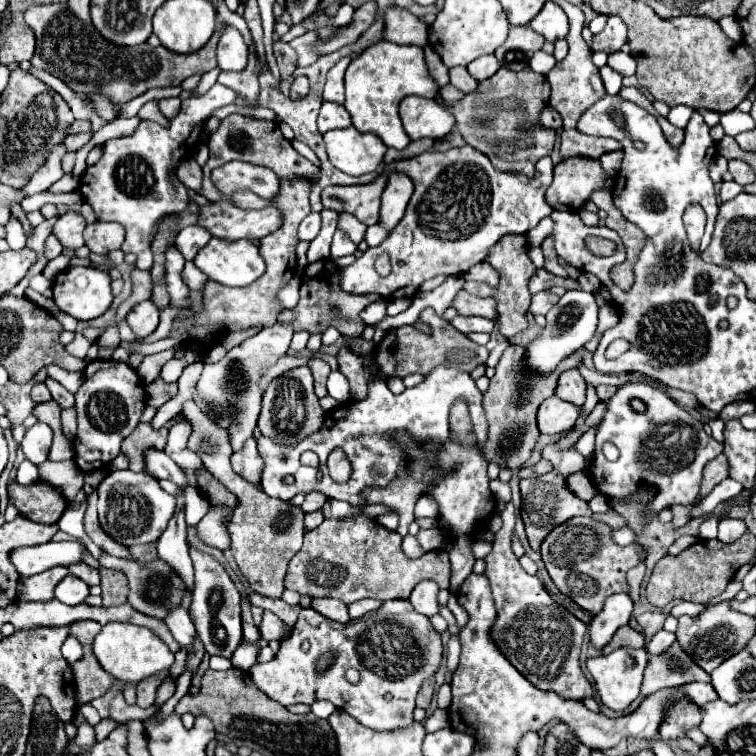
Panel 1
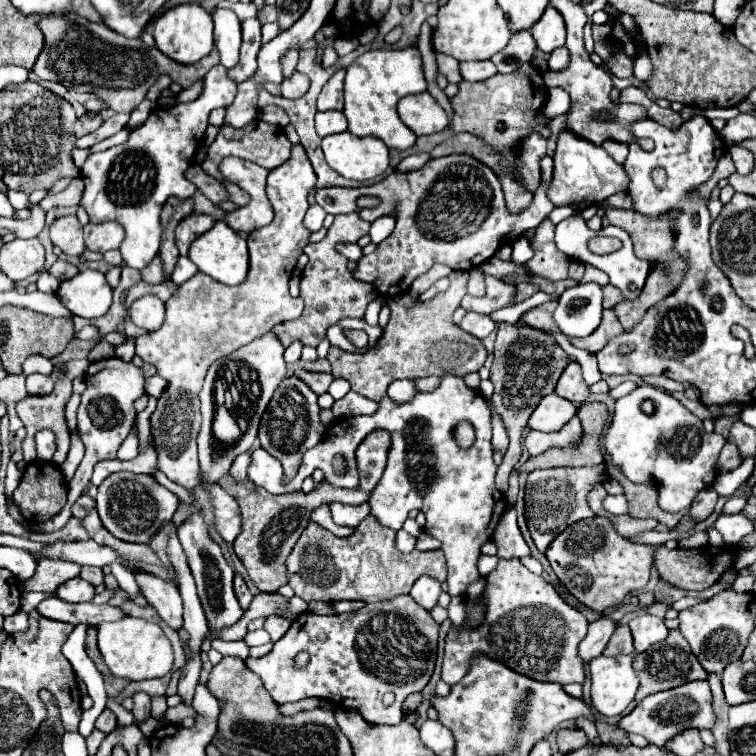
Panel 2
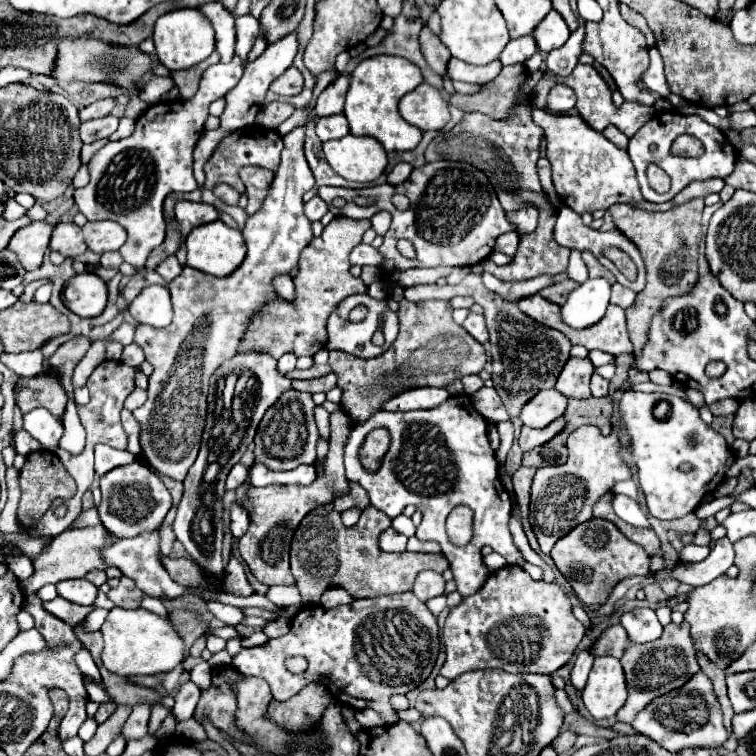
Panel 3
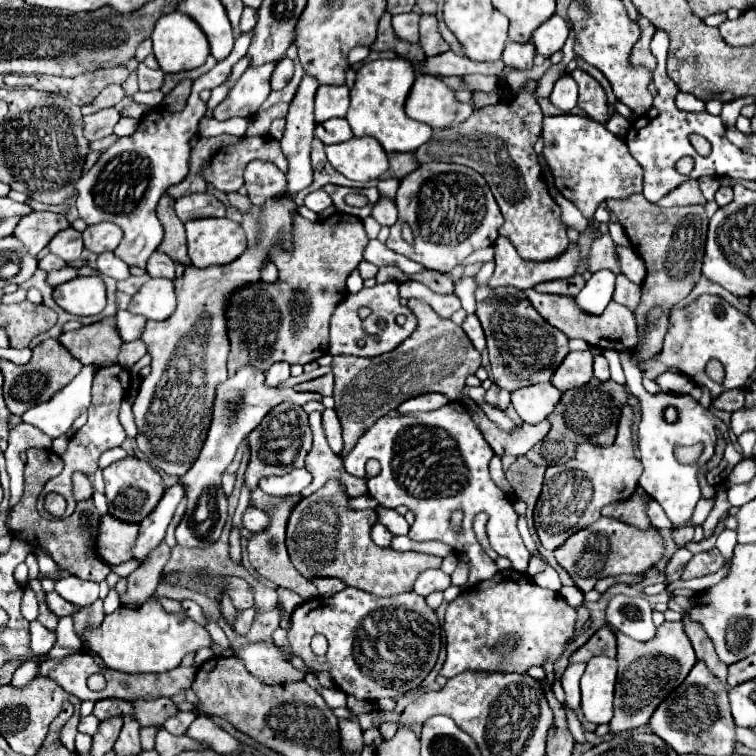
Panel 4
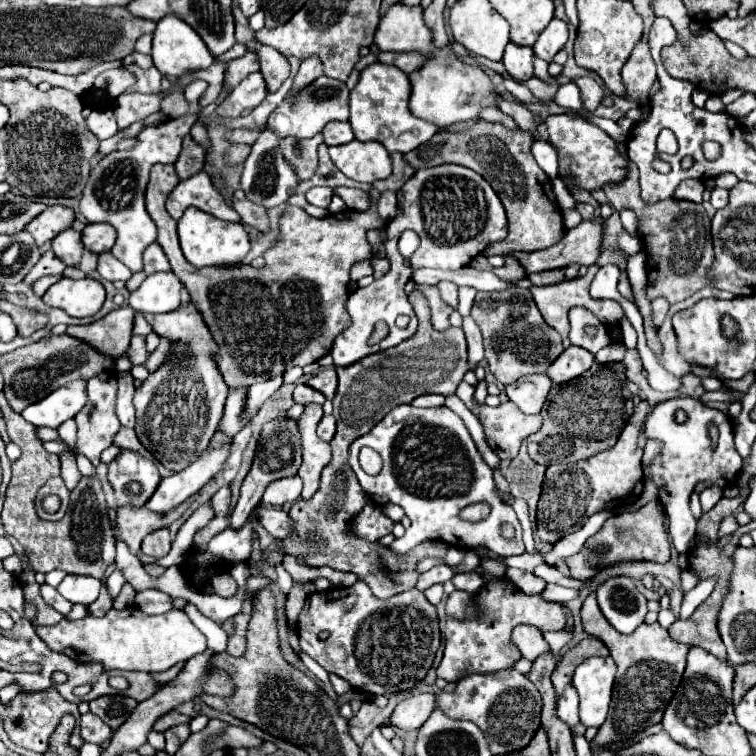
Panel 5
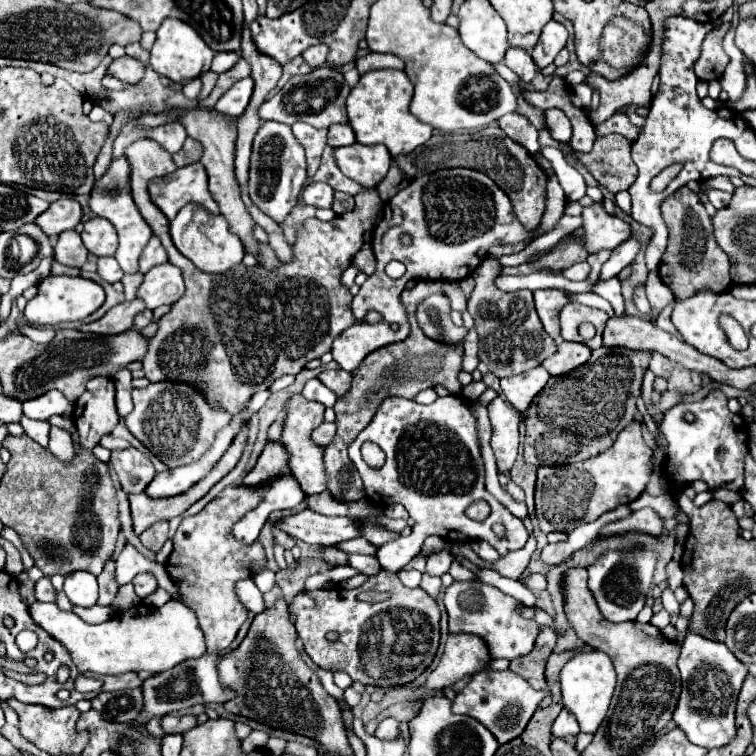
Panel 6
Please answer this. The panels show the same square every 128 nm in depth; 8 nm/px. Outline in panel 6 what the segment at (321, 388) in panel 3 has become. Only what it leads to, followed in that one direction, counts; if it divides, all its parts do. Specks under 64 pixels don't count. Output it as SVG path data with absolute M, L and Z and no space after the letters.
M322 370L320 374L318 374L318 380L326 386L326 388L330 388L332 392L336 392L336 396L342 396L344 392L348 392L348 388L350 388L350 380L352 380L352 376L350 376L350 372L344 372L344 370Z

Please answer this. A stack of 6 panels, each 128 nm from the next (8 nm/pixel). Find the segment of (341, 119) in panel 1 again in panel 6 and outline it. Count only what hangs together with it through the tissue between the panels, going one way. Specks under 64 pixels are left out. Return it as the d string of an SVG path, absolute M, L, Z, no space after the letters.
M332 124L332 128L328 128L328 146L340 148L340 146L350 146L354 142L356 138L350 124Z

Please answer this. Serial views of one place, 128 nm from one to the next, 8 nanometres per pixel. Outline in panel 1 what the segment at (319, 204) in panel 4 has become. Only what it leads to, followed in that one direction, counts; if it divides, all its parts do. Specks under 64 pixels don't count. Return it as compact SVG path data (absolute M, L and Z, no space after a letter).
M312 212L302 220L302 224L298 228L298 238L312 242L318 236L318 232L320 232L320 214Z

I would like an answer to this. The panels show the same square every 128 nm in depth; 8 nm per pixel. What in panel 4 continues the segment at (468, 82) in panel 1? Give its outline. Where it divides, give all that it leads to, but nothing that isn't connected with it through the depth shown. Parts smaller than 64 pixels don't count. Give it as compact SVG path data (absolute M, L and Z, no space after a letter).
M422 14L422 18L420 18L420 46L428 58L450 50L450 46L442 40L442 36L438 32L436 16Z

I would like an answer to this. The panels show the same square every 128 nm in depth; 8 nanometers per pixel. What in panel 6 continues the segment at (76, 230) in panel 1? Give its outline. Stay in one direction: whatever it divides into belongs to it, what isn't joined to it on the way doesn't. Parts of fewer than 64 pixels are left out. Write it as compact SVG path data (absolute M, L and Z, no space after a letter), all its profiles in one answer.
M66 230L58 236L58 242L54 246L54 258L60 264L80 268L86 262L86 256L88 256L88 250L82 244L82 238L76 230Z

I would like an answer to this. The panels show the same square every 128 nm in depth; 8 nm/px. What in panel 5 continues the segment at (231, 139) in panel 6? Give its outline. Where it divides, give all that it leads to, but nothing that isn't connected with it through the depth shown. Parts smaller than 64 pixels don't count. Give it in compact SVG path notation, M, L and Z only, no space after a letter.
M196 122L194 126L192 126L192 132L190 132L192 136L196 136L196 140L200 140L200 144L206 144L206 148L208 148L208 158L210 158L210 140L208 140L208 130L200 124L200 122Z

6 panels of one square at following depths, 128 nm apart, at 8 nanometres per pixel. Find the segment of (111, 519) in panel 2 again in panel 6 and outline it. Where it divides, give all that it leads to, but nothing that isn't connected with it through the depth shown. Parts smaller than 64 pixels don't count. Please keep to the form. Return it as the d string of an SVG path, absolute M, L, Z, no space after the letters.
M126 448L126 450L114 450L112 458L108 462L122 484L122 490L126 494L136 494L144 492L146 486L152 482L156 476L154 464L136 448Z

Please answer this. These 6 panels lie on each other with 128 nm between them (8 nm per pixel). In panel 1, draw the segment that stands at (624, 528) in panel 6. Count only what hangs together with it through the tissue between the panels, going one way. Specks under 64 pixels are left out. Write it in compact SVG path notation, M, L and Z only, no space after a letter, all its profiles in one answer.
M576 516L556 526L540 546L542 562L562 594L572 598L580 608L598 614L604 600L616 592L628 592L626 572L642 562L640 546L618 546L612 542L612 528L592 518Z

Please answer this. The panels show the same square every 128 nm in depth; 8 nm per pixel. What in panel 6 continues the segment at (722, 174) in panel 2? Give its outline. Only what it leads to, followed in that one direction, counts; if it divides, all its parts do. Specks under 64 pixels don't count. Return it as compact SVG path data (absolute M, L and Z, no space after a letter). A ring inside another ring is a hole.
M546 128L540 130L540 144L542 144L542 146L560 148L564 156L572 154L572 156L594 176L594 180L596 180L600 186L604 186L606 190L610 190L612 194L618 194L618 192L622 192L622 190L628 190L638 176L638 168L636 164L632 164L632 158L630 158L630 146L632 146L632 142L626 140L626 138L620 136L620 134L610 134L610 136L604 136L604 138L596 138L592 152L586 152L586 154L584 154L584 152L574 152L570 146L558 146L558 142L552 140L552 136L550 136L550 132L548 132ZM688 188L676 190L672 196L668 196L668 200L664 200L662 218L668 226L670 236L668 236L668 246L662 256L658 274L660 274L660 280L672 290L674 298L684 300L704 290L710 290L716 294L726 292L726 288L732 286L730 262L724 250L720 250L720 246L714 240L710 216L704 214L704 206L698 194L694 194Z

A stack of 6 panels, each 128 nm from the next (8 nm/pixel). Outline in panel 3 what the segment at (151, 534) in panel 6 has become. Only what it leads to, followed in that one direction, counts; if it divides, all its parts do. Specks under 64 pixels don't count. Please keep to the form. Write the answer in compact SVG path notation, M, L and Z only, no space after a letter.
M126 576L120 578L120 584L116 588L112 588L106 594L116 606L122 608L138 608L140 606L140 598L144 596L142 592L138 592L138 588L132 584L132 580L128 580Z

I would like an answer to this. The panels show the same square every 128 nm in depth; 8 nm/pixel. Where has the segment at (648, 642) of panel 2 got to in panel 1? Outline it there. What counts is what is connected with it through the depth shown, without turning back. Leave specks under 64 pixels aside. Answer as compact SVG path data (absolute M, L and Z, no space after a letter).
M660 630L660 632L650 640L650 644L646 646L646 650L648 650L650 656L664 654L664 652L674 644L674 640L676 640L674 634L670 634L670 632L666 632L666 630Z

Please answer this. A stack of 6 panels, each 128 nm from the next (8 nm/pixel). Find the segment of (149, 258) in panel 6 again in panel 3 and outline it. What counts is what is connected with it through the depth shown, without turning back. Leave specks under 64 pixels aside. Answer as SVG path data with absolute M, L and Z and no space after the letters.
M168 256L168 260L164 260L164 264L160 264L160 268L156 268L156 272L158 272L166 282L172 282L172 280L182 272L182 264L178 262L176 256Z

